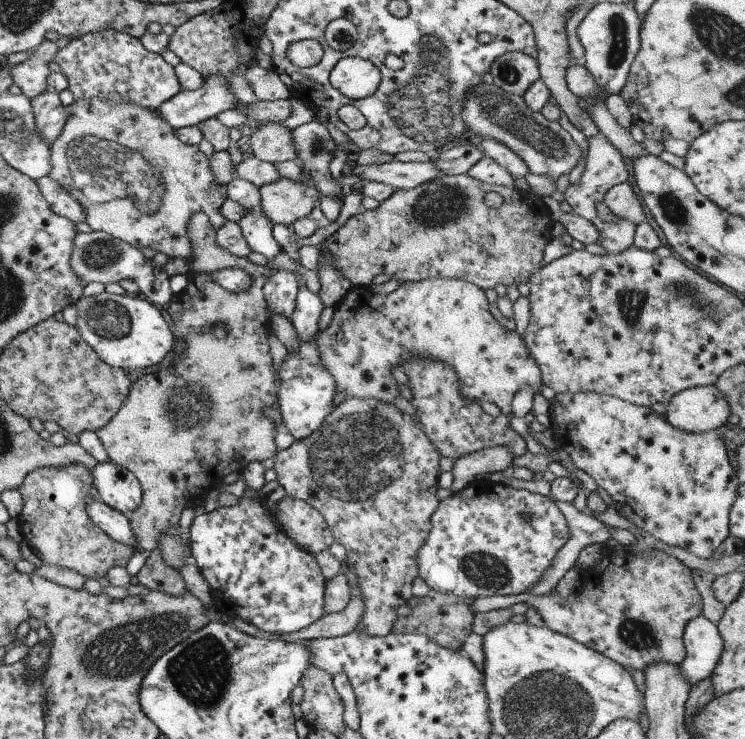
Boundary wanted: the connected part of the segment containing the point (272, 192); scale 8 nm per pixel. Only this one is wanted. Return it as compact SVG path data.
M301 170L299 182L277 178L271 184L263 184L258 190L261 212L272 225L291 225L296 220L307 217L319 199L318 190L305 170Z

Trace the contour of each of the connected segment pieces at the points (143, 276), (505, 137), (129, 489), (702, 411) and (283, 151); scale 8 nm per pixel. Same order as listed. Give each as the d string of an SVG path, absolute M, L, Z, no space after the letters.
M77 231L73 238L73 248L71 248L71 258L69 266L77 278L81 278L85 284L99 282L109 284L119 282L121 279L131 280L138 287L138 295L142 296L152 305L163 306L172 299L172 293L168 285L168 276L163 272L160 260L147 259L137 250L135 246L123 242L103 231L92 231L80 233Z
M481 83L469 90L462 118L466 130L475 136L503 143L503 146L521 158L528 172L537 176L549 176L553 182L559 176L567 176L574 166L582 160L585 162L587 158L587 152L575 144L557 121L546 120L541 113L529 110L521 96L504 93L493 84Z
M111 461L96 463L90 470L99 498L113 510L127 516L141 502L141 485L130 470Z
M711 384L674 394L663 417L677 430L699 434L723 426L729 413L723 394Z
M266 122L250 134L251 154L269 164L297 159L291 142L291 130L279 122Z

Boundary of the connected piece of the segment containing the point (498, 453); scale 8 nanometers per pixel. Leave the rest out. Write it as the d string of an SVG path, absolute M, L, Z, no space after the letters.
M494 446L465 454L453 460L450 470L452 474L450 490L453 493L461 490L463 485L472 482L477 474L504 471L513 458L512 450L504 446Z

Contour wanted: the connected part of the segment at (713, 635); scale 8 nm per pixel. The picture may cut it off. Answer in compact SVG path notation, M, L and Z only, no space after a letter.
M701 616L691 618L682 634L685 658L678 664L681 676L689 686L707 678L723 650L716 623Z

